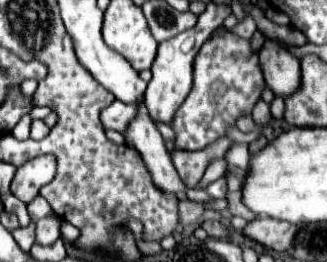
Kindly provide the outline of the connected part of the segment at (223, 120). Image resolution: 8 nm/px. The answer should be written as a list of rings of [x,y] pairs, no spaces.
[[[226,27],[214,31],[194,59],[194,87],[172,121],[176,147],[196,151],[224,137],[228,125],[234,125],[242,113],[252,111],[262,89],[264,77],[258,55],[250,49],[250,41],[240,39]]]

